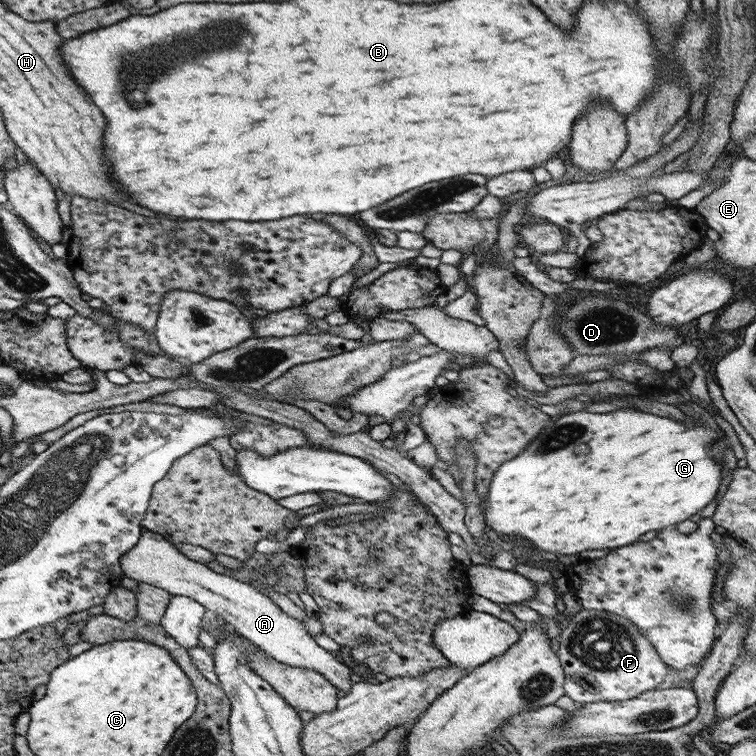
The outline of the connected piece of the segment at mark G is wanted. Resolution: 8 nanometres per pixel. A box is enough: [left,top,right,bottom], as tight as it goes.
[484,410,730,560]

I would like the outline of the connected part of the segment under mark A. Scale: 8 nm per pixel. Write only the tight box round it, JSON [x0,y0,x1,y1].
[120,530,355,695]

